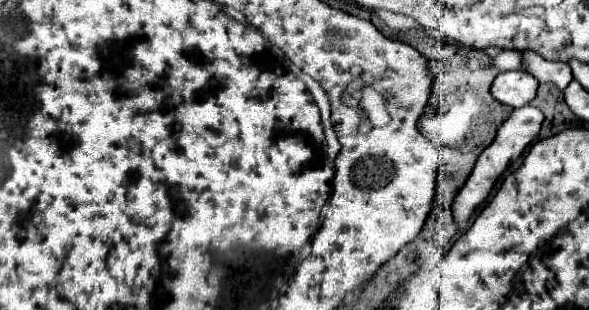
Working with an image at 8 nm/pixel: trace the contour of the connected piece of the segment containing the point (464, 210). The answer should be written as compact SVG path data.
M524 105L524 107L518 107L510 113L510 117L498 127L498 133L494 137L494 141L480 153L470 177L466 179L466 183L458 189L456 197L454 197L454 203L452 203L452 215L454 215L454 223L456 225L464 225L470 215L474 213L474 209L488 197L490 189L494 187L496 179L506 171L508 163L518 159L522 155L522 151L526 149L526 145L532 143L532 139L538 135L540 131L540 125L544 121L544 115L540 109L532 107L532 105Z

